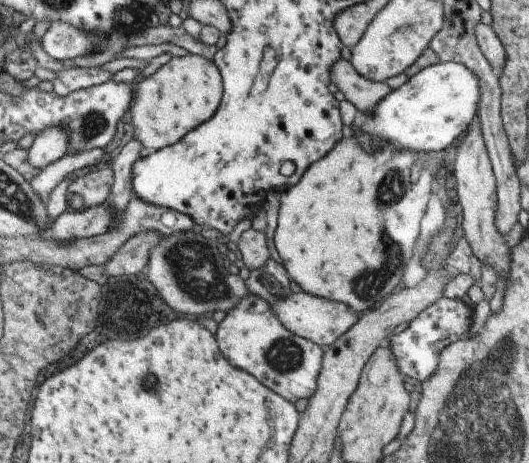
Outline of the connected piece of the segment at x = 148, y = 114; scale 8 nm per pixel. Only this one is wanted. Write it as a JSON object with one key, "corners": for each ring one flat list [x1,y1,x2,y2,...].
{"corners":[[198,54,171,57,150,77,140,77,132,94,126,120,132,124,133,137,144,149,157,149,180,141,188,131,212,117,220,101,222,81,212,60]]}

